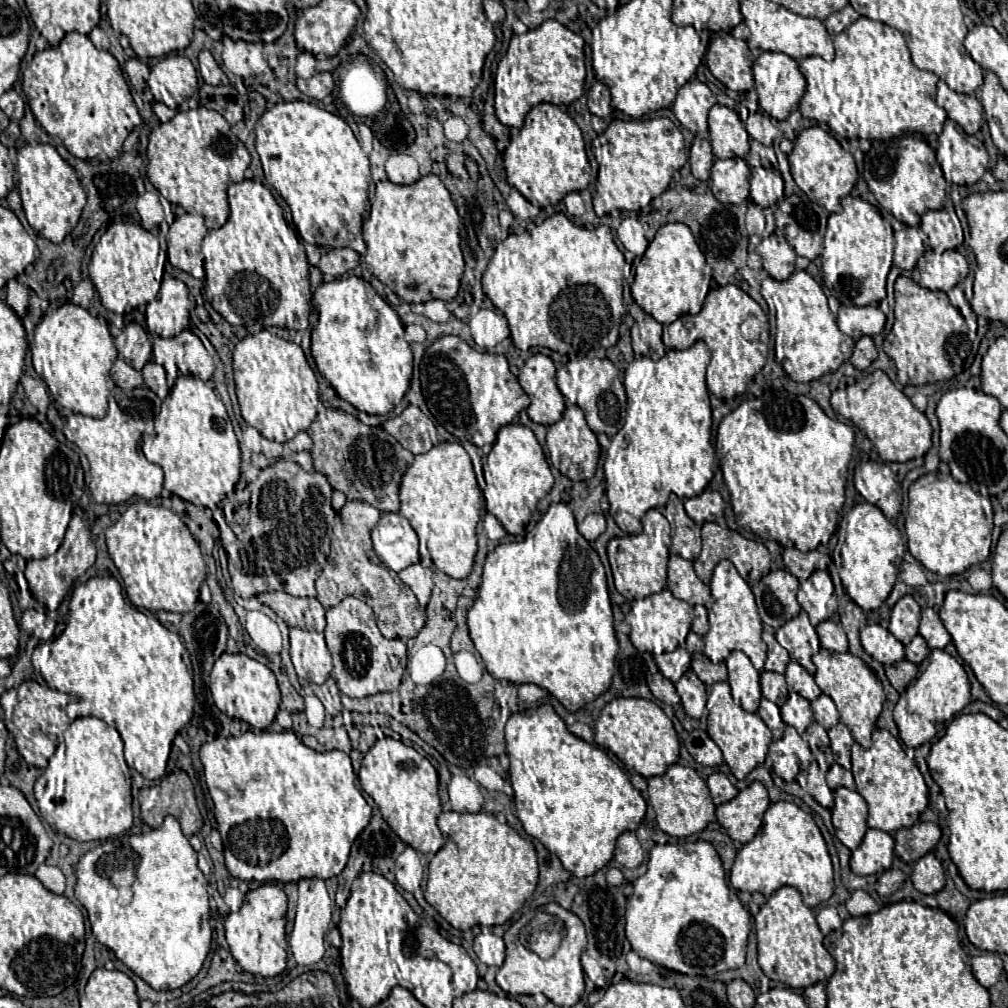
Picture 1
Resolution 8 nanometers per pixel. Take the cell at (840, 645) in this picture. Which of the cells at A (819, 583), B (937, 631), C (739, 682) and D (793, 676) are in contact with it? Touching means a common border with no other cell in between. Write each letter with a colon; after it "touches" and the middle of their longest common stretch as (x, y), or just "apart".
A: touches (824, 620)
B: apart
C: apart
D: apart

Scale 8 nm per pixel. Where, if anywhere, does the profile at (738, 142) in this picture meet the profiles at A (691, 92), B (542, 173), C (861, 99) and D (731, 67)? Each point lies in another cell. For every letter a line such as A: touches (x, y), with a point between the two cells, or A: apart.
A: touches (707, 117)
B: apart
C: apart
D: apart

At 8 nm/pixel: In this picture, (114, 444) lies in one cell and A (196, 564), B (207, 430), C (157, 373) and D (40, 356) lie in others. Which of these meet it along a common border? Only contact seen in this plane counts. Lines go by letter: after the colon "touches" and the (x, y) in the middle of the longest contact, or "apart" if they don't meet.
A: touches (148, 500)
B: touches (154, 463)
C: touches (153, 391)
D: touches (106, 410)

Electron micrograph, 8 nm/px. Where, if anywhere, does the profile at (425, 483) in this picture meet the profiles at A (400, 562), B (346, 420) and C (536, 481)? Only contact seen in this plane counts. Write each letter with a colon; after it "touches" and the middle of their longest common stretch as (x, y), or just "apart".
A: touches (412, 527)
B: touches (400, 482)
C: touches (482, 499)

